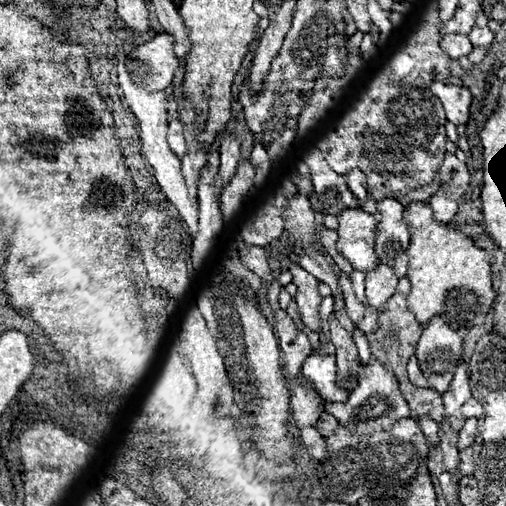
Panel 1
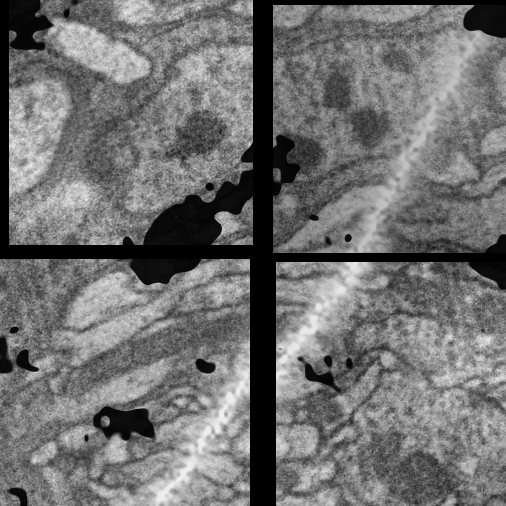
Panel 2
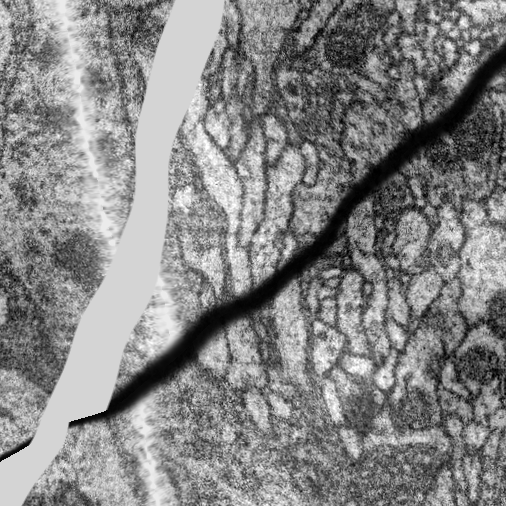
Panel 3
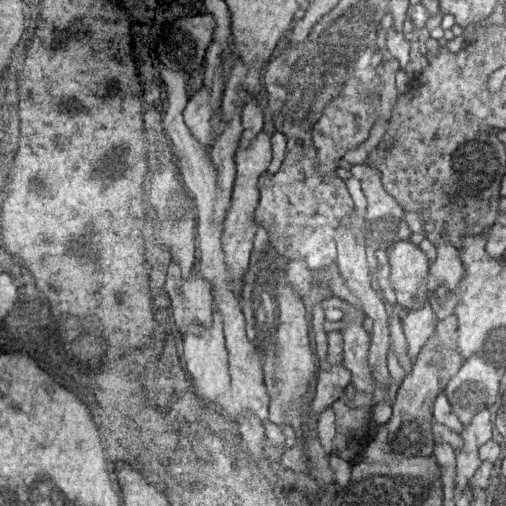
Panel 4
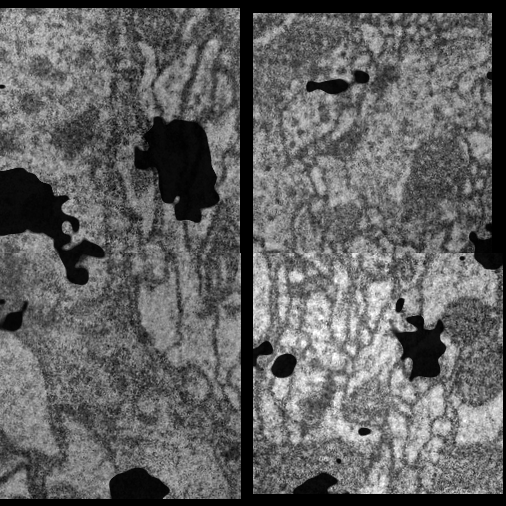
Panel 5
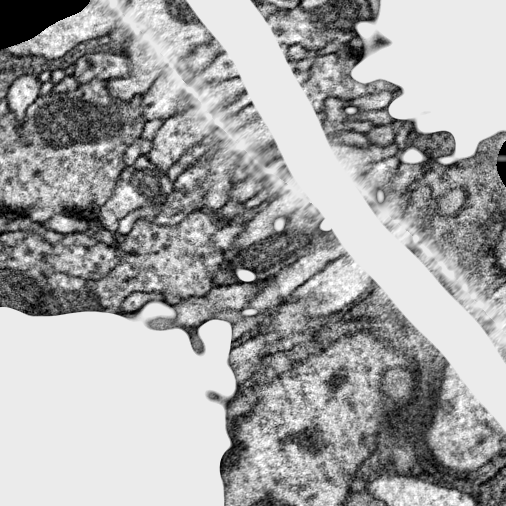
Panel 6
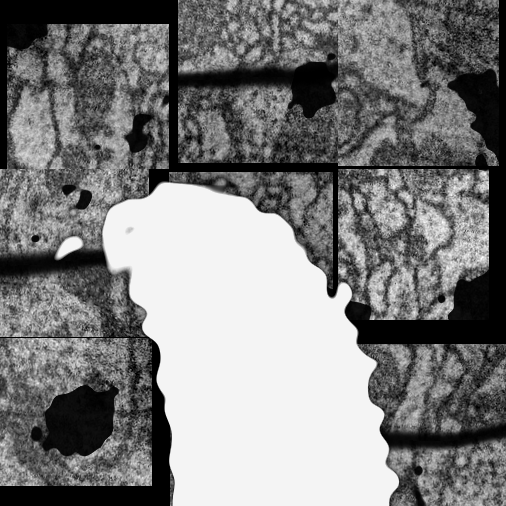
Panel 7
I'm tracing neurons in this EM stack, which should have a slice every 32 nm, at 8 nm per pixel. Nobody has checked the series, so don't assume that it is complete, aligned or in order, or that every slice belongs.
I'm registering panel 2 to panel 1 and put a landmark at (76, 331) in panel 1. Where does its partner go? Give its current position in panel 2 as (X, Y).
(160, 122)

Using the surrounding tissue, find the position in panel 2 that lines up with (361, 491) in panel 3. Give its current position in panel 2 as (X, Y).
(2, 473)

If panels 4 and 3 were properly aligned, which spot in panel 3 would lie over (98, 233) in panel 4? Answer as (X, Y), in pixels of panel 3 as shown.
(90, 243)

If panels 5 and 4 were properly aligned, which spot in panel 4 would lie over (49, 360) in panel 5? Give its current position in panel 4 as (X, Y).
(101, 412)

